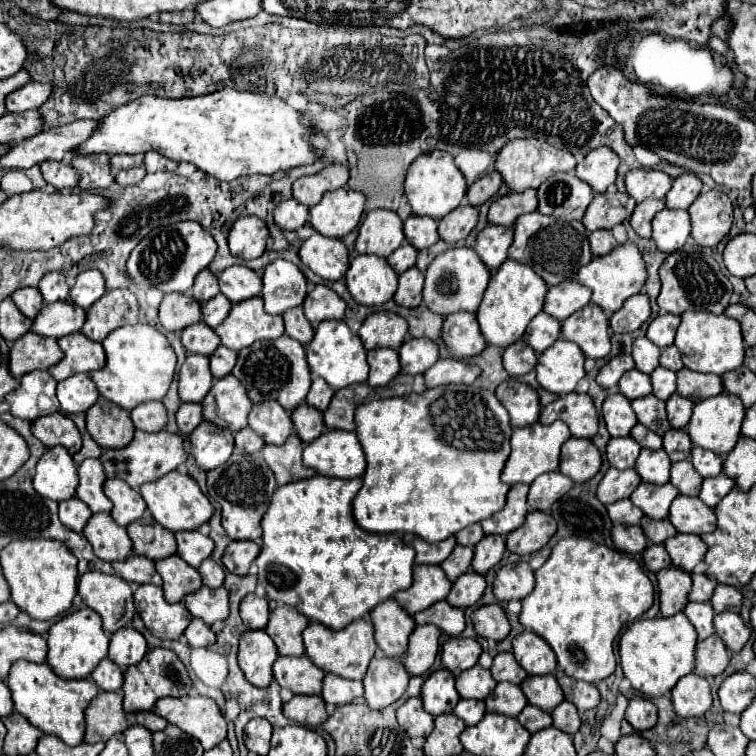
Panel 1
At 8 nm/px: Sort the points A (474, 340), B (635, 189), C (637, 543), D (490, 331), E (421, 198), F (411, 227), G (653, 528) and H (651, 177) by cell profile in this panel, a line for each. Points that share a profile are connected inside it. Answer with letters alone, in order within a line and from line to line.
A
B H
C
D
E
F
G

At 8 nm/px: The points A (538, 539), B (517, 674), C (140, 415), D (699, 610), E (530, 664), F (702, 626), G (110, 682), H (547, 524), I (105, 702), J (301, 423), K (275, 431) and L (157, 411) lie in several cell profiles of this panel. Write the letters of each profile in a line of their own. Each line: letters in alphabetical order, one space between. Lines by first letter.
A H
B
C L
D F
E
G
I
J
K

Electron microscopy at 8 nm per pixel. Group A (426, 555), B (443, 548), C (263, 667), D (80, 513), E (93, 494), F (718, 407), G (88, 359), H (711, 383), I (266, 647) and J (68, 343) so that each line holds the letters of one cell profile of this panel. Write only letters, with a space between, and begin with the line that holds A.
A B
C I
D
E
F
G J
H

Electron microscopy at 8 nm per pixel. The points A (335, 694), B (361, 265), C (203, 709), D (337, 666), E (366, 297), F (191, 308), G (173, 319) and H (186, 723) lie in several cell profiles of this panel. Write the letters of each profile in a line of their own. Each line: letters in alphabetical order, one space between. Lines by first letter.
A
B E
C H
D
F G

